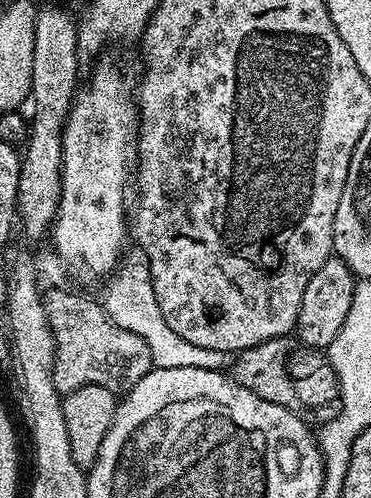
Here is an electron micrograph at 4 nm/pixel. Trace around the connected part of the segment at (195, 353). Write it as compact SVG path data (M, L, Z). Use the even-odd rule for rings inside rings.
M134 250L130 260L123 259L105 284L106 293L100 296L102 307L112 322L116 322L116 326L124 326L124 330L132 330L136 338L144 338L144 346L148 346L148 354L152 354L154 367L203 368L213 372L231 367L231 353L208 350L208 346L192 346L192 342L184 342L184 338L180 338L180 334L176 334L176 330L164 322L164 314L160 314L160 302L156 302L150 267L141 251Z

